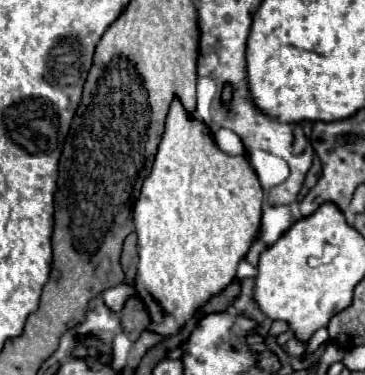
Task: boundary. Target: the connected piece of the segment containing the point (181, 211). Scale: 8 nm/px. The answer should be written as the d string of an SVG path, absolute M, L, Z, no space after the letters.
M175 97L167 115L165 133L159 143L153 169L143 181L141 195L133 211L133 223L139 237L135 289L151 315L149 329L161 335L177 333L183 323L205 301L209 301L211 295L217 295L231 283L241 257L245 257L257 237L261 211L263 189L247 155L227 155L221 151L215 137L211 133L203 133L203 123L189 115L179 97Z

